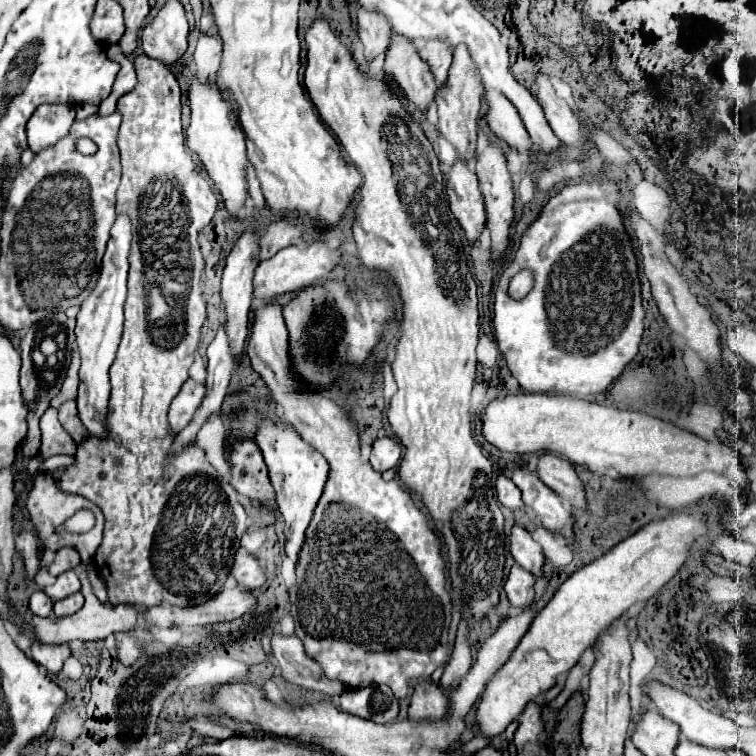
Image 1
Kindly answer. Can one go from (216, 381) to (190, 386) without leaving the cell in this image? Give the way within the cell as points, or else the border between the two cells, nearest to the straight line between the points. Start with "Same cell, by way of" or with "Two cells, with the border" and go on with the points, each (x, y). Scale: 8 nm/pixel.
Two cells, with the border (178, 433), (190, 424), (190, 421), (199, 411), (207, 391), (205, 384)

